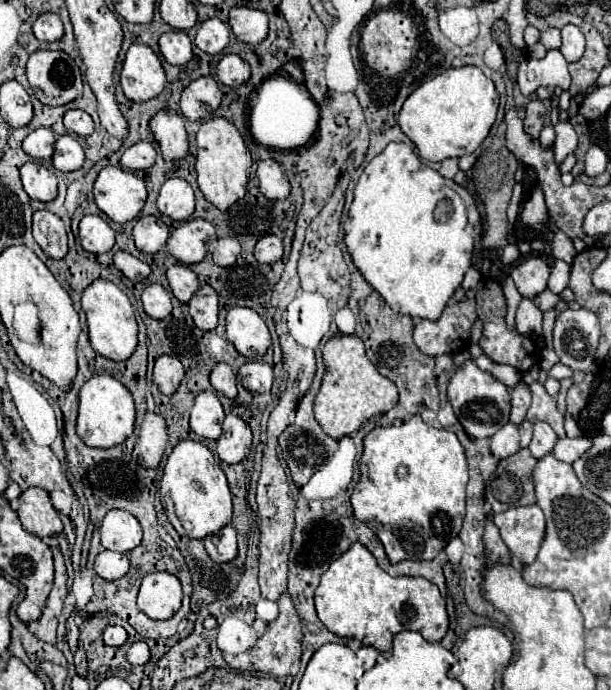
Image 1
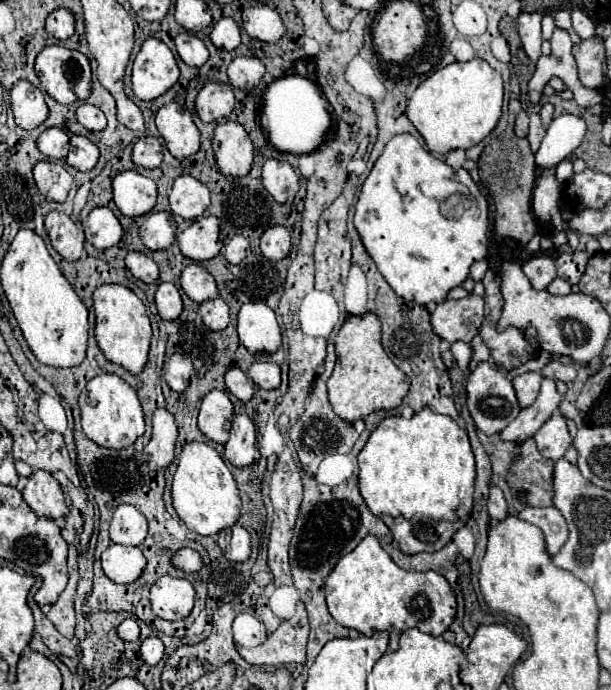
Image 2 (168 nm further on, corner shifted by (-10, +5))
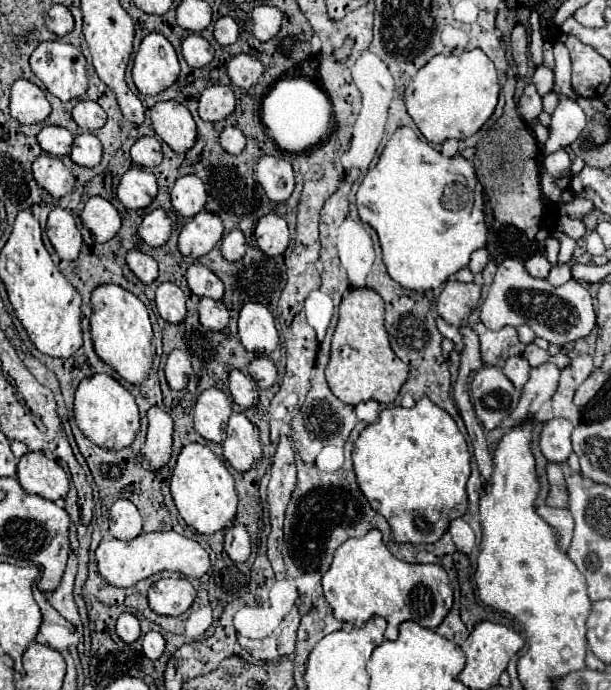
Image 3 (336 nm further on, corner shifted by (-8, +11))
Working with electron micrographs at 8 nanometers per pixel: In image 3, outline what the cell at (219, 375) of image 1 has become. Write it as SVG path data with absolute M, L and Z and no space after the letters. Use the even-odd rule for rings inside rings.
M240 370L230 372L230 394L240 408L252 408L258 404L258 386L252 378Z

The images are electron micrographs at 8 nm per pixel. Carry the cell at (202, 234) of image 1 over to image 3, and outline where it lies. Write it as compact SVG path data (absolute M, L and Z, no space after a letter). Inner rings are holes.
M200 212L186 220L178 236L178 250L182 256L200 258L208 254L222 240L222 220L212 212Z

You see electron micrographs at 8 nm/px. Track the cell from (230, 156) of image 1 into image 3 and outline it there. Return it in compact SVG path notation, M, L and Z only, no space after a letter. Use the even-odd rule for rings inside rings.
M226 126L224 132L220 134L220 144L228 154L240 154L246 146L246 138L240 128L236 126Z

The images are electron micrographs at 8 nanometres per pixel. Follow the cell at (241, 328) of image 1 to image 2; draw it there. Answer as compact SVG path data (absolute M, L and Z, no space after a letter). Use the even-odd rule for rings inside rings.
M262 302L242 304L238 312L238 336L248 352L276 352L282 342L280 326L272 308Z

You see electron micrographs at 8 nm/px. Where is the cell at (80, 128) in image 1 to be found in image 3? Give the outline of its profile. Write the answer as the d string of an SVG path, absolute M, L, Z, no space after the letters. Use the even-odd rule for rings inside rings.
M80 100L72 110L72 118L80 128L86 130L98 130L106 124L106 112L98 102L92 100Z

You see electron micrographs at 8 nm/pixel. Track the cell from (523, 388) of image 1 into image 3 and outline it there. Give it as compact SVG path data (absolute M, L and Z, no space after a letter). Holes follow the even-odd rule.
M512 356L506 360L502 372L506 374L506 378L518 388L522 390L522 386L526 384L528 380L528 374L530 374L530 364L522 358L522 356Z

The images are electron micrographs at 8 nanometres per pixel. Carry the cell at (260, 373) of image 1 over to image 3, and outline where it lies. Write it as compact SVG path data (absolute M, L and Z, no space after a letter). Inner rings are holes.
M258 356L250 362L248 366L248 372L250 376L254 378L254 382L258 384L258 388L270 388L276 384L278 380L278 374L276 374L276 366L272 364L270 358L266 356Z

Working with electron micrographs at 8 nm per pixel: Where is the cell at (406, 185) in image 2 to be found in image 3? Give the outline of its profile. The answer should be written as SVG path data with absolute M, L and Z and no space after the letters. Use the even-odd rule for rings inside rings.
M402 126L392 134L380 154L378 164L374 166L374 170L368 170L356 194L360 220L370 224L378 232L384 264L390 278L400 286L418 292L440 288L452 274L468 266L470 254L474 250L486 245L488 228L482 204L482 192L478 188L472 164L462 156L442 156L408 126Z

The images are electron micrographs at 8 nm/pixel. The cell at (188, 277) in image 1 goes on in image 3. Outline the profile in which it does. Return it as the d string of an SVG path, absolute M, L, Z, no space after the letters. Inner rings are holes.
M192 264L186 272L186 278L188 278L190 290L196 296L206 296L212 300L220 300L224 296L222 280L202 264Z

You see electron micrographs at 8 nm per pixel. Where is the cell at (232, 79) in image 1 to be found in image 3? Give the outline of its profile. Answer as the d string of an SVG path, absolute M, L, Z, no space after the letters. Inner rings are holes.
M238 54L228 62L228 76L230 76L232 84L238 88L244 88L244 90L254 86L258 82L258 78L262 76L262 72L264 72L262 62L248 54Z

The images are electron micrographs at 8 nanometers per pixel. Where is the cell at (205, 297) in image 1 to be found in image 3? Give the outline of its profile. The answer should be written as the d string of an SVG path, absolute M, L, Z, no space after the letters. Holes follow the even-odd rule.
M200 298L198 304L198 314L200 314L200 324L206 330L220 332L228 324L228 310L220 300L210 300L210 298Z

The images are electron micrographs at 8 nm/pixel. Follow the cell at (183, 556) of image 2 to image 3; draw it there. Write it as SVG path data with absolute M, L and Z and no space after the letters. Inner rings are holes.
M170 530L170 532L140 534L128 542L106 538L96 548L96 564L98 564L100 576L108 584L118 586L118 588L128 588L162 570L180 572L186 578L202 578L210 568L210 556L198 542Z

